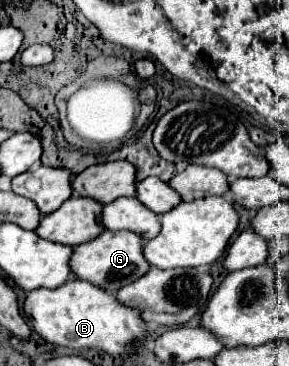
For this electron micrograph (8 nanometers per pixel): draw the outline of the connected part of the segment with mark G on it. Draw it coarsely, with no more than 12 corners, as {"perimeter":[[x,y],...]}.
{"perimeter":[[103,231],[69,265],[109,293],[151,267],[141,235]]}

